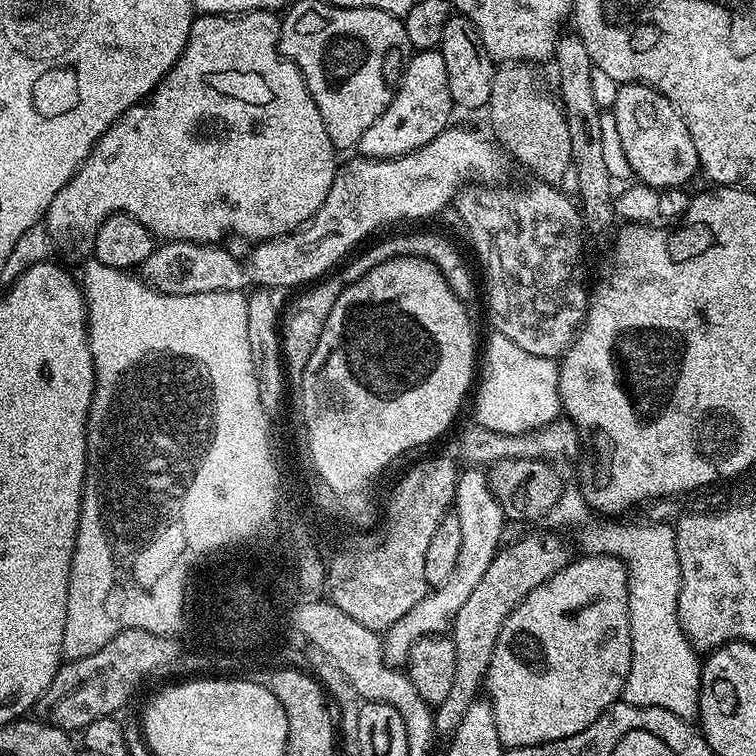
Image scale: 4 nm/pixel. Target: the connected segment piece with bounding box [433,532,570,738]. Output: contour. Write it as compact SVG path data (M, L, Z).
M536 532L533 536L524 536L521 540L514 541L513 544L505 543L490 562L490 566L486 566L486 574L482 574L478 586L470 593L470 598L466 598L462 610L458 610L458 614L452 620L450 638L454 642L454 654L456 655L454 658L456 667L454 686L450 686L450 694L446 694L446 702L435 705L433 727L437 737L451 738L462 723L462 714L466 714L466 710L470 710L470 706L478 699L479 692L476 691L479 688L481 691L482 685L485 683L496 639L513 608L522 603L526 594L530 594L530 590L542 586L542 582L546 582L551 576L558 574L568 563L570 563L568 544L562 537L547 536L544 532Z

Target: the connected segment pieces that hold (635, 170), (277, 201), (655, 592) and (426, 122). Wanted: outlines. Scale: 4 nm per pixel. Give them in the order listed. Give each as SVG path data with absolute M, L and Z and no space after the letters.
M622 84L615 89L616 101L610 104L614 114L614 122L618 126L618 138L622 142L622 150L626 154L626 162L632 168L632 176L641 184L657 190L664 188L680 188L700 168L698 150L694 150L694 138L690 130L686 130L686 122L682 114L669 100L654 91L649 84Z
M241 12L239 16L202 16L197 15L192 22L190 30L190 38L186 42L186 46L182 50L182 54L178 58L178 62L171 68L169 72L162 78L162 82L156 87L145 100L135 104L130 110L126 110L120 119L115 120L108 129L106 134L102 134L102 138L98 138L98 142L90 150L90 154L80 163L80 169L70 178L70 182L66 182L66 186L62 186L62 190L58 190L58 194L54 198L54 202L50 202L48 212L42 221L46 231L52 239L52 247L57 253L61 252L65 256L63 259L77 260L83 262L92 256L92 247L94 246L94 238L98 234L98 230L102 226L102 222L106 222L106 218L110 218L116 212L124 212L127 216L134 217L138 222L142 222L142 226L146 226L146 230L150 230L153 237L159 238L161 241L185 240L186 242L194 242L195 244L215 244L223 241L225 238L234 236L244 236L250 241L259 242L262 240L275 240L278 236L287 236L289 232L294 232L298 228L303 228L309 220L312 219L314 213L322 206L322 202L326 202L326 194L330 194L330 186L336 177L338 167L338 149L330 142L330 134L326 134L326 126L322 122L322 114L318 114L318 106L314 102L314 98L310 94L310 90L306 86L306 82L300 73L300 67L293 60L285 60L280 54L280 22L281 17L275 12Z
M668 522L648 524L616 524L602 528L592 526L580 536L585 553L594 556L613 556L628 569L628 613L630 614L630 674L622 697L623 703L634 706L658 706L678 714L678 718L695 721L700 715L700 670L701 657L686 638L678 622L678 590L680 589L680 567L673 525Z
M439 50L416 52L404 65L404 75L396 97L382 118L378 118L378 122L362 134L359 155L370 160L392 160L396 156L416 152L449 127L451 120L448 119L452 112L454 105L450 98L450 82L446 82L446 62L442 62L442 54Z

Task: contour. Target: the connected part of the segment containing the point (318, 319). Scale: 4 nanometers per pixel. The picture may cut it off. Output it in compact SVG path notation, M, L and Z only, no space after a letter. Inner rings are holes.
M408 232L405 236L392 236L389 240L379 240L372 242L377 242L377 244L369 243L367 245L372 258L357 255L352 258L357 258L357 260L349 259L339 270L333 271L319 282L297 291L293 295L297 296L288 305L286 303L283 305L280 322L280 354L289 381L299 381L300 375L306 370L306 362L310 362L310 354L314 354L314 350L318 346L318 338L322 338L322 326L326 326L326 318L330 318L330 310L334 307L334 302L338 302L338 294L342 294L346 290L346 286L358 282L358 278L362 278L362 274L369 272L372 266L382 266L382 262L390 262L399 256L417 256L423 260L429 260L444 275L450 290L454 290L456 297L465 306L472 306L472 303L475 302L476 292L478 296L477 277L476 280L472 277L472 272L468 269L468 264L464 261L459 246L450 237L443 236L440 232Z

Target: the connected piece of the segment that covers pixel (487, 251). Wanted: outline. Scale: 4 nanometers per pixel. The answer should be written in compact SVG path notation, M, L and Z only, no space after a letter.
M532 182L525 192L519 192L516 188L500 188L501 186L468 186L456 193L454 201L454 209L460 214L461 220L464 222L465 228L468 230L468 236L472 239L472 248L476 251L476 256L480 259L480 268L484 271L484 280L482 276L482 292L488 295L488 316L492 319L492 328L500 332L506 338L510 338L510 342L514 342L517 346L522 346L522 350L526 350L526 354L538 354L547 360L556 360L563 357L568 351L568 347L572 345L572 341L576 339L580 325L583 324L585 316L588 315L588 302L590 299L590 283L584 277L584 238L585 227L581 217L581 209L578 207L577 201L572 200L566 193L560 192L559 187L551 184L541 184Z

